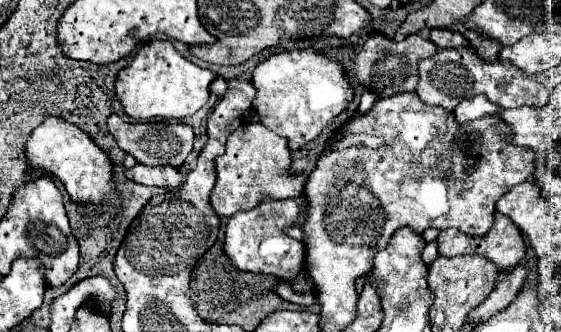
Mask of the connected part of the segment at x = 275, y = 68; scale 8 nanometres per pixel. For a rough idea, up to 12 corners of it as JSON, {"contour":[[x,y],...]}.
{"contour":[[312,49],[254,69],[252,109],[292,151],[354,97],[344,65]]}

